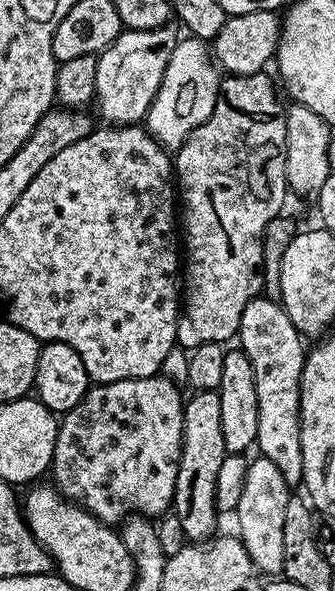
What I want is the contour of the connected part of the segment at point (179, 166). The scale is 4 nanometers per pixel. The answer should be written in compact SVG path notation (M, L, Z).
M266 72L253 75L227 75L219 82L219 98L205 123L198 125L191 134L183 140L180 149L173 153L173 177L177 182L177 197L181 202L181 245L185 250L185 284L181 289L181 312L179 314L179 326L177 327L177 345L184 351L190 351L201 347L205 343L227 343L234 338L239 331L241 313L255 297L260 296L261 287L265 282L262 275L263 267L263 232L268 223L284 212L283 201L279 197L270 197L275 184L281 181L281 158L285 147L285 105L279 102L280 90L276 82L267 78Z

